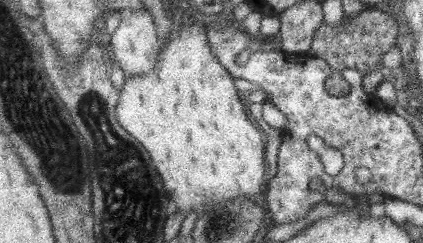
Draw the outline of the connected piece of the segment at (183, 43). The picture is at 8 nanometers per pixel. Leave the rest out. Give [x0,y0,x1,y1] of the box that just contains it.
[117,19,268,215]

